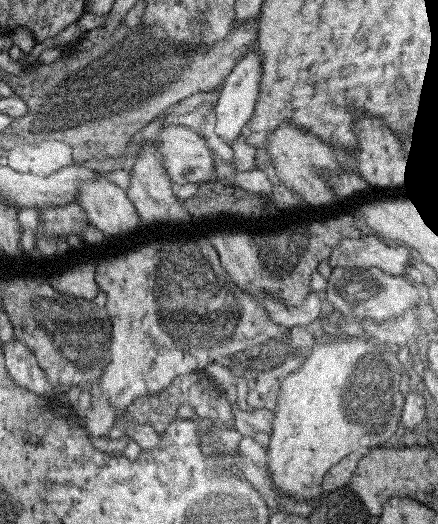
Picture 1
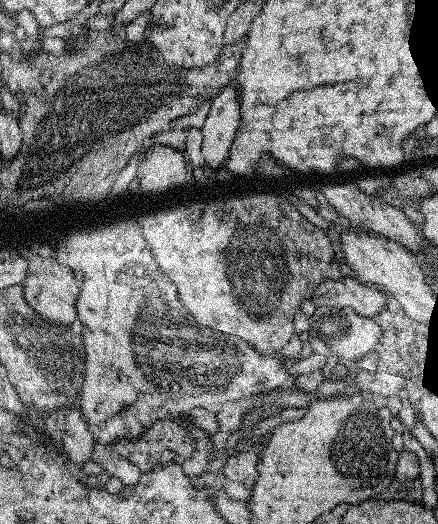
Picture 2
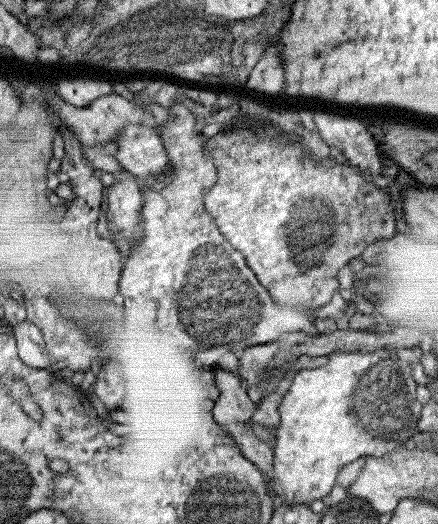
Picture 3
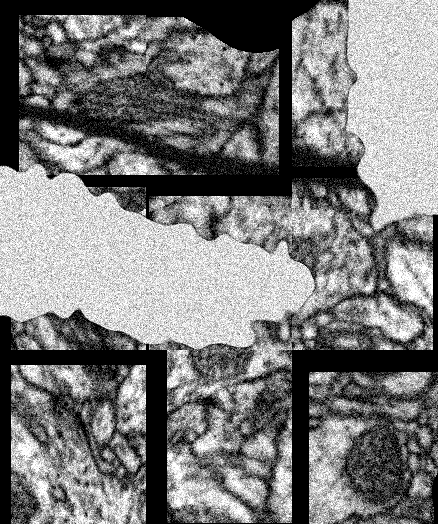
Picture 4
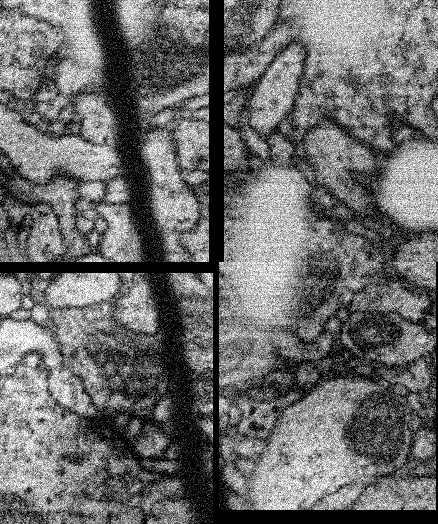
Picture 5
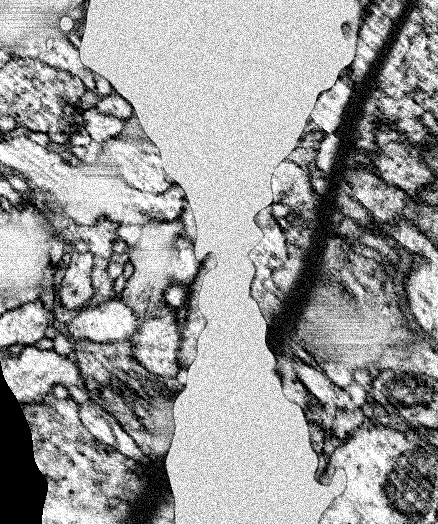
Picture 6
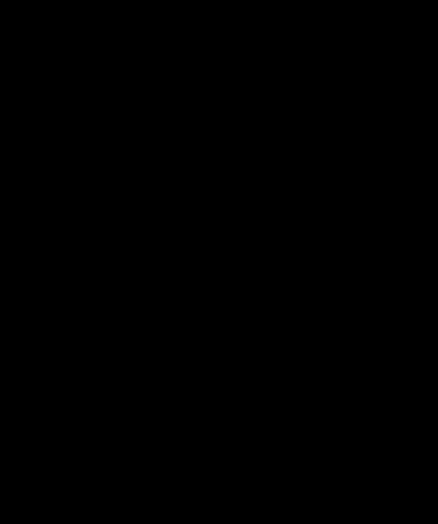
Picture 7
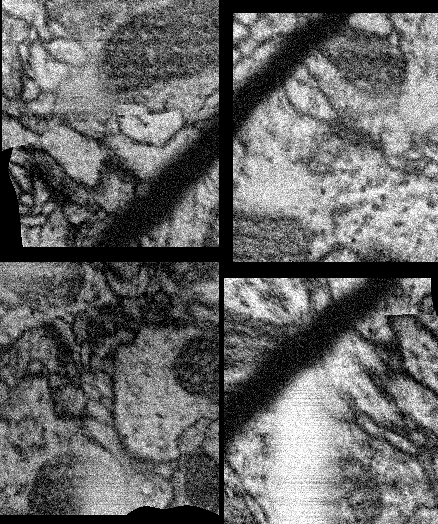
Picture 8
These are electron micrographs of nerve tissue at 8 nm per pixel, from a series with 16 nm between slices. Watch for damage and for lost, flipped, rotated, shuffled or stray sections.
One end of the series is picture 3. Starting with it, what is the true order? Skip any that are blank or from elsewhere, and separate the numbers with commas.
3, 4, 2, 8, 1, 5, 6

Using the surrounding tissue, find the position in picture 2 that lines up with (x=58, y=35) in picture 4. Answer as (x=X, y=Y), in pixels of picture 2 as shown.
(x=30, y=24)

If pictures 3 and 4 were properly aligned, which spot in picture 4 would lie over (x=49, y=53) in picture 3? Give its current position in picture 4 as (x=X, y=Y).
(x=46, y=87)

